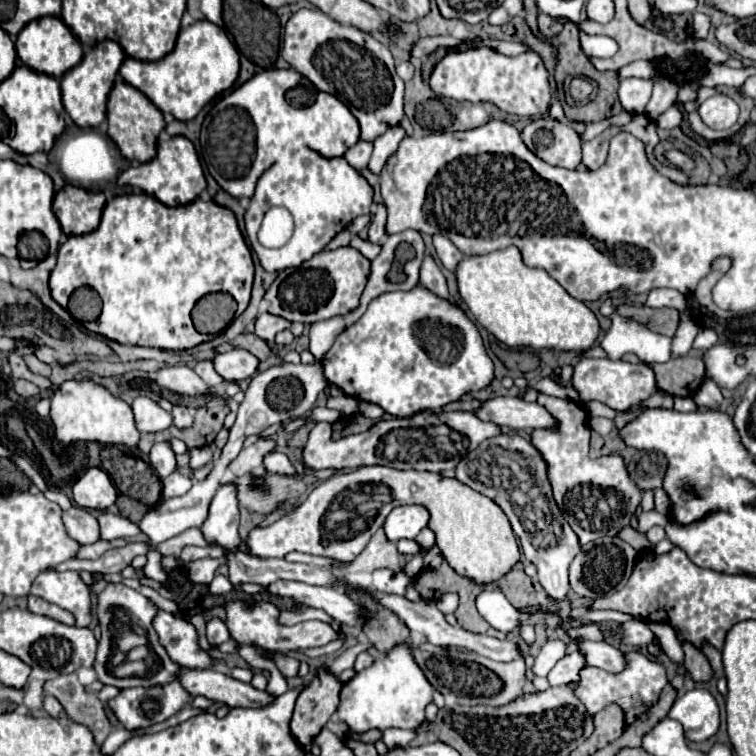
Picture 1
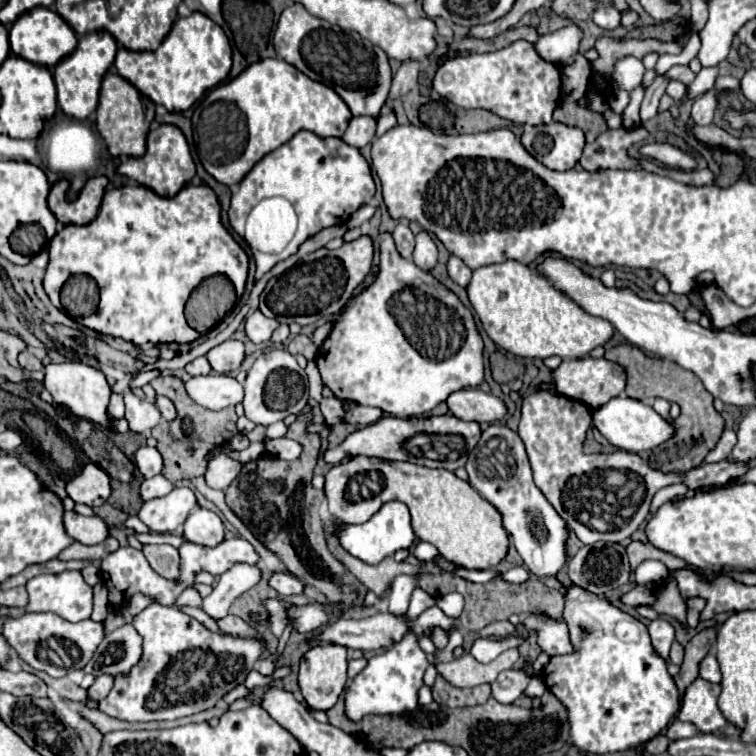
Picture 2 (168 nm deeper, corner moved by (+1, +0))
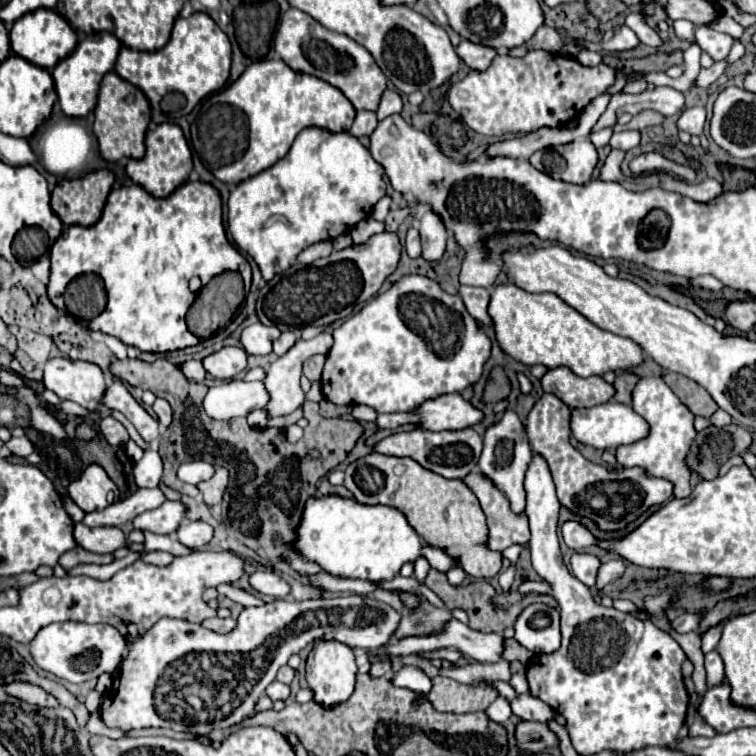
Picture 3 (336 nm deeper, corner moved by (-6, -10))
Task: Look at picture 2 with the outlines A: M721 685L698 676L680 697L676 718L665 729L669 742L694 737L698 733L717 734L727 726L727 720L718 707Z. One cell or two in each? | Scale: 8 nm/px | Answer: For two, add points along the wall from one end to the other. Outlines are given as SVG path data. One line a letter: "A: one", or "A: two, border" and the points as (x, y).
A: two, border (676, 718), (692, 724), (699, 732)

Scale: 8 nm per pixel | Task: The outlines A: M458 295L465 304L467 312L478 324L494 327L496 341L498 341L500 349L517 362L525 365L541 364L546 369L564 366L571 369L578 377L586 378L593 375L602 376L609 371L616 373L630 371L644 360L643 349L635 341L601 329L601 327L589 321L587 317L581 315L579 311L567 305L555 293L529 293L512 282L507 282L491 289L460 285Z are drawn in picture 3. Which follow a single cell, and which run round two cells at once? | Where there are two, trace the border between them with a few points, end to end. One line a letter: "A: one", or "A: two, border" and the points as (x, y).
A: two, border (491, 289), (487, 312), (494, 326)

